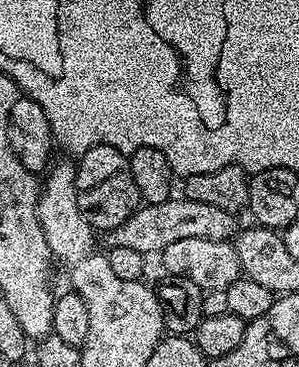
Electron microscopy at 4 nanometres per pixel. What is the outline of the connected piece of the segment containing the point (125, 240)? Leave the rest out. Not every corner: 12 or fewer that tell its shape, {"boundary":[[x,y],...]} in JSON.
{"boundary":[[184,196],[142,204],[108,245],[160,255],[238,233],[223,208]]}

